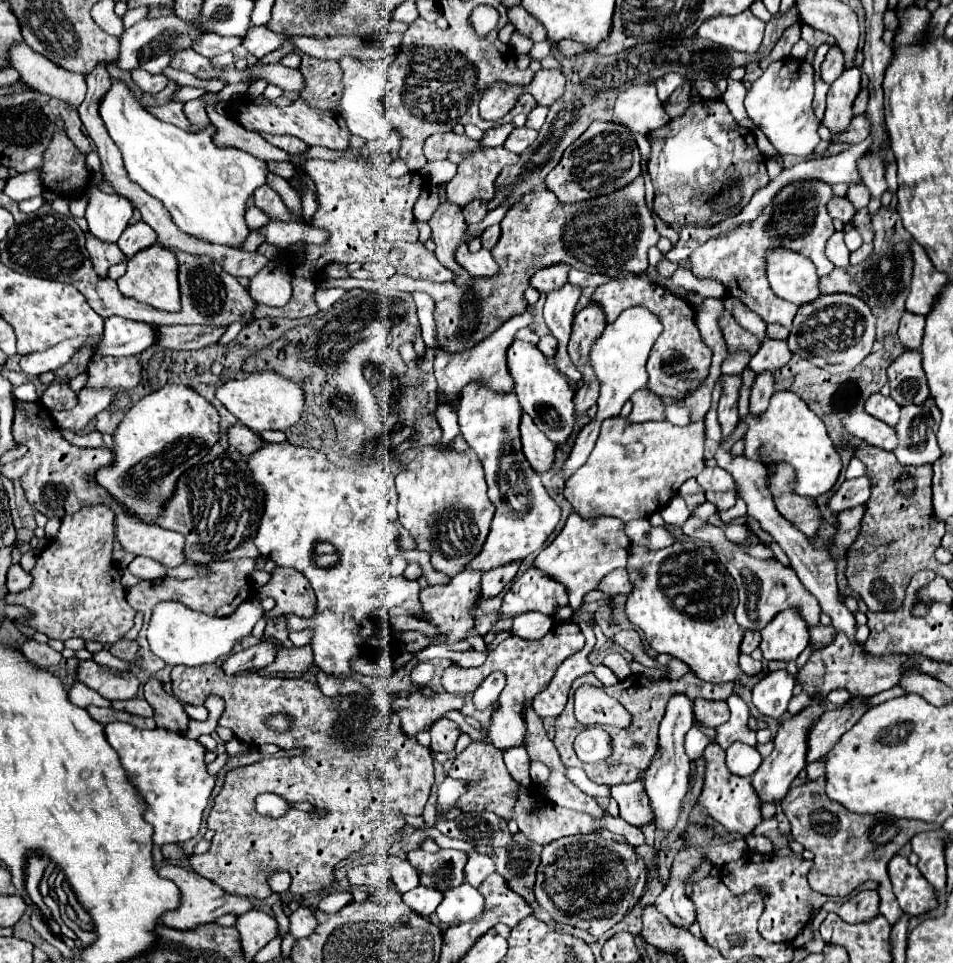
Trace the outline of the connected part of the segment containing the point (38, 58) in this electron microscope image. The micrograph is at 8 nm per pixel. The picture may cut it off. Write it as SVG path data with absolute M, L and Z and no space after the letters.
M25 42L13 44L9 52L11 52L11 64L19 72L23 82L31 84L35 90L43 94L63 98L71 106L83 102L87 84L81 74L59 68L45 56L29 50Z

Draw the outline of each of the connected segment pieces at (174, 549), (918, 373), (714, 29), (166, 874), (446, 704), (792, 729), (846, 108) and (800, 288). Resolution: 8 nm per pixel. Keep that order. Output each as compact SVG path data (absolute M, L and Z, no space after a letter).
M127 514L117 516L117 540L125 552L135 556L147 556L167 570L181 566L187 562L183 548L185 536L165 530L157 524L145 524L137 518L129 518Z
M907 350L887 370L891 384L891 398L899 406L925 404L929 400L929 386L921 366L921 354Z
M745 10L735 16L709 18L701 24L697 34L725 48L755 54L761 46L763 30L765 30L765 22L755 18L751 10Z
M169 864L169 866L159 868L159 874L161 874L163 878L173 880L173 882L177 884L177 888L181 890L181 894L183 894L183 898L181 898L183 904L181 904L177 910L167 912L167 914L161 918L161 922L163 922L165 926L169 926L169 928L175 928L175 930L193 930L193 928L197 928L197 926L215 922L215 920L217 920L219 916L223 916L223 914L241 916L241 914L253 910L253 904L251 904L249 898L245 898L245 896L233 896L233 894L221 890L217 884L209 882L207 878L203 878L203 876L199 876L197 872L187 870L187 868L183 868L183 866L173 866L173 864Z
M439 692L433 696L411 694L409 698L399 698L393 702L393 708L401 718L401 728L407 736L417 736L417 732L427 728L433 718L437 720L443 712L461 710L463 706L465 698L449 692Z
M811 698L811 704L807 708L803 708L799 714L795 714L791 720L785 720L781 722L779 726L779 732L775 736L775 750L763 760L763 764L759 766L759 770L751 776L751 784L753 788L757 790L761 802L767 802L767 800L781 800L791 782L797 778L797 774L805 768L805 754L807 754L807 734L811 730L811 726L821 718L821 714L825 712L825 706L823 706L823 700L819 698Z
M847 68L833 84L827 94L827 110L823 124L831 134L843 134L853 118L851 106L861 88L861 68Z
M773 250L767 256L767 278L775 296L803 306L821 296L819 276L809 258L791 250Z

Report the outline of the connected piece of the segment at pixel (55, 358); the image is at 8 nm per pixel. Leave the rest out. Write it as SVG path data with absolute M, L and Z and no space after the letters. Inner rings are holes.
M71 338L67 342L59 342L57 346L43 350L43 352L33 352L21 356L21 370L29 376L39 376L45 372L55 372L61 366L69 362L69 358L85 346L87 338Z

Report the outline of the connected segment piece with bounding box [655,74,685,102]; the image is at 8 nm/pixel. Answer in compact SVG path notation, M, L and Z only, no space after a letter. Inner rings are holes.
M667 74L667 76L659 78L659 80L655 82L659 100L661 100L661 102L667 102L667 98L671 96L671 92L673 92L677 86L681 86L683 82L685 82L685 78L683 78L681 74Z

